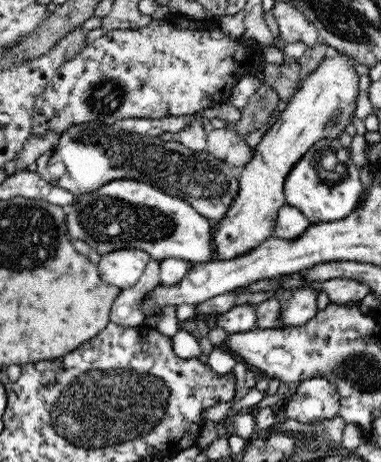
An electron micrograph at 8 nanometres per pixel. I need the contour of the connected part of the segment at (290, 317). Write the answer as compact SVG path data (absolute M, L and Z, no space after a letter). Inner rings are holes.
M311 287L287 289L277 293L280 302L280 320L284 328L307 325L319 311L317 295Z

